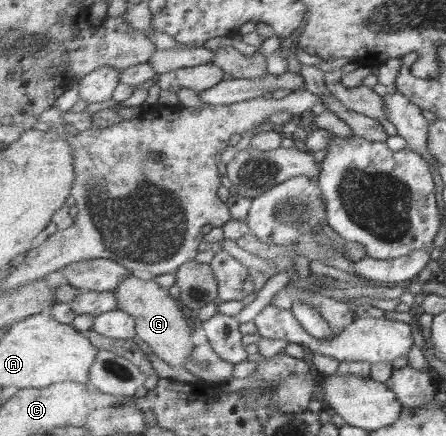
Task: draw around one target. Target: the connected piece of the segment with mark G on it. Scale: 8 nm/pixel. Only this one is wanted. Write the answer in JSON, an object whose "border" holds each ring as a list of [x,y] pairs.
{"border":[[[129,275],[125,277],[116,288],[116,297],[118,300],[116,308],[123,312],[128,312],[136,318],[137,335],[148,344],[152,352],[165,363],[172,367],[184,366],[190,359],[194,348],[197,346],[193,344],[193,330],[191,323],[185,319],[183,310],[179,308],[177,299],[173,299],[169,295],[169,290],[161,288],[155,280],[142,280],[137,275]]]}

